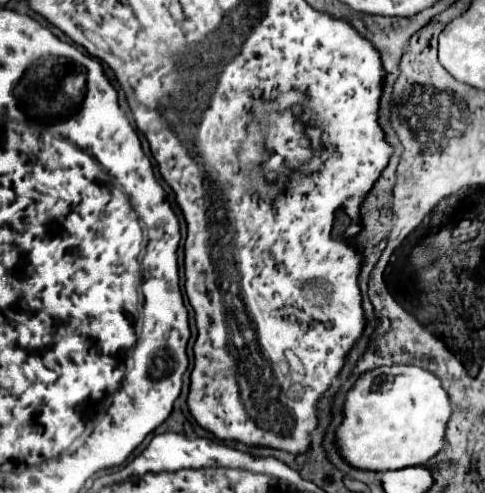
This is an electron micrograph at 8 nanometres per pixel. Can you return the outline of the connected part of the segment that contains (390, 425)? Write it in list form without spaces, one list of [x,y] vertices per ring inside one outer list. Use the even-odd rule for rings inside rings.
[[[389,365],[363,373],[347,391],[343,403],[343,421],[335,429],[335,445],[339,455],[355,469],[389,471],[427,463],[443,447],[443,429],[451,417],[451,403],[441,381],[427,369],[415,365]]]

